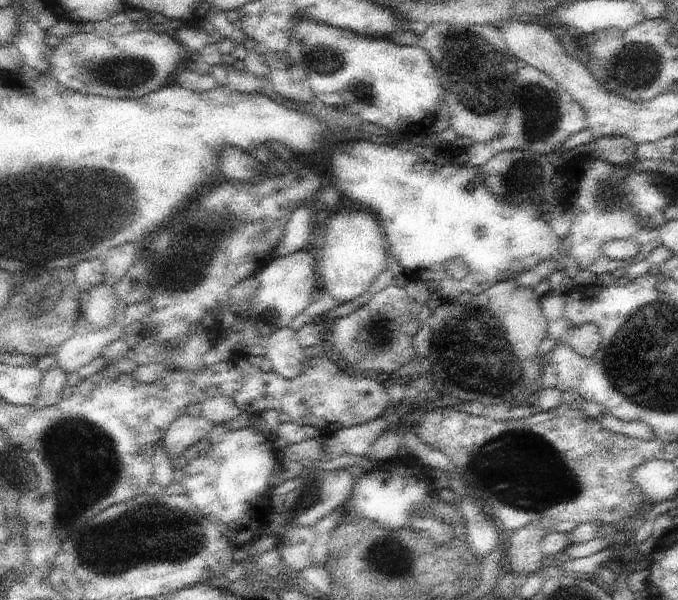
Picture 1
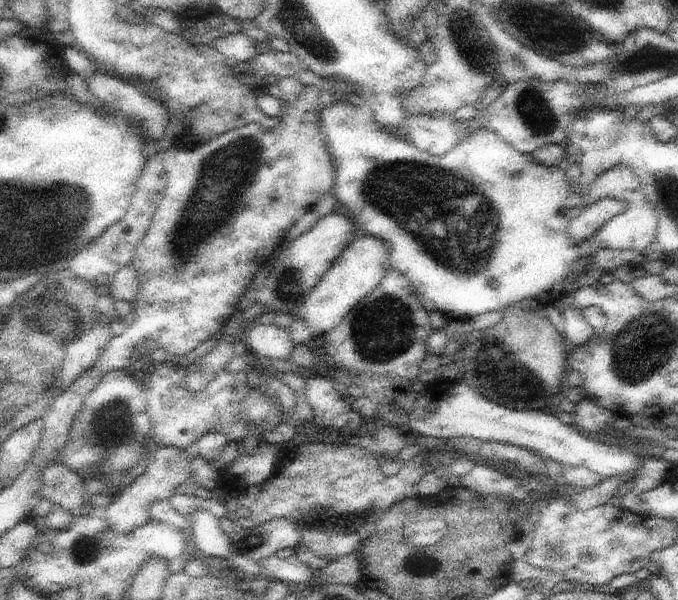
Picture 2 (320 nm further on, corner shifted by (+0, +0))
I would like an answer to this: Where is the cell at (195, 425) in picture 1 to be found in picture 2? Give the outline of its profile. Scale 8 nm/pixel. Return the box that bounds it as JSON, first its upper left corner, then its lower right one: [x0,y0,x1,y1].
[102,445,193,535]

